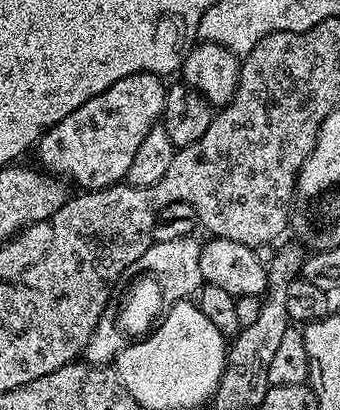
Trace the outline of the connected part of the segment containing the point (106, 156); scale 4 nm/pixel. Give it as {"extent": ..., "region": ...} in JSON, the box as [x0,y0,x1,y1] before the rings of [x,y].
{"extent":[37,71,167,191],"region":[[[142,71],[121,77],[105,93],[89,97],[69,117],[47,128],[37,144],[38,166],[55,177],[71,175],[70,182],[75,182],[79,189],[96,191],[99,187],[114,187],[126,180],[137,145],[141,145],[145,133],[162,120],[166,96],[167,87],[160,76]]]}

